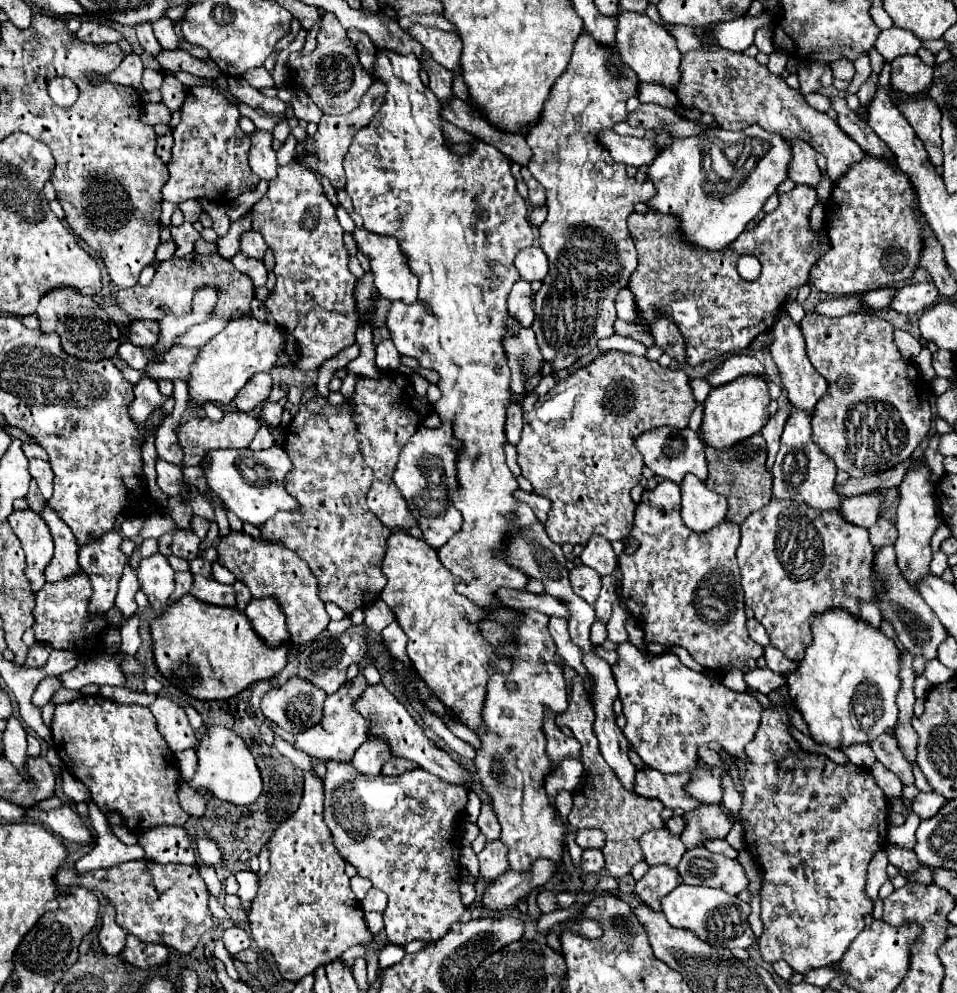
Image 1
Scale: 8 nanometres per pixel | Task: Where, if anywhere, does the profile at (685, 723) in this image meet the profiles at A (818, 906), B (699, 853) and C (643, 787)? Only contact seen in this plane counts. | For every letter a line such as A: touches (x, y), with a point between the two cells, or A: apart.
A: touches (752, 738)
B: apart
C: touches (677, 774)

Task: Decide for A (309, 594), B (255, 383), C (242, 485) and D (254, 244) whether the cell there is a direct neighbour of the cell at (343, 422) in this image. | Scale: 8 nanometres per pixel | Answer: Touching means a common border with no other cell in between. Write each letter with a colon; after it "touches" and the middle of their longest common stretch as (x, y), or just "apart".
A: touches (304, 561)
B: apart
C: touches (286, 491)
D: apart

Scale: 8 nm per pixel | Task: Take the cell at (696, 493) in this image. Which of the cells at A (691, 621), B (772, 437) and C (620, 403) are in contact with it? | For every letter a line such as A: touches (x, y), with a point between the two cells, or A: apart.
A: touches (684, 522)
B: apart
C: apart

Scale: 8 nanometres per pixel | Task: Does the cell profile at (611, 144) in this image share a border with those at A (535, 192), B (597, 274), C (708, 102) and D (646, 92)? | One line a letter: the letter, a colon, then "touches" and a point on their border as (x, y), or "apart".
A: apart
B: touches (606, 148)
C: apart
D: apart

